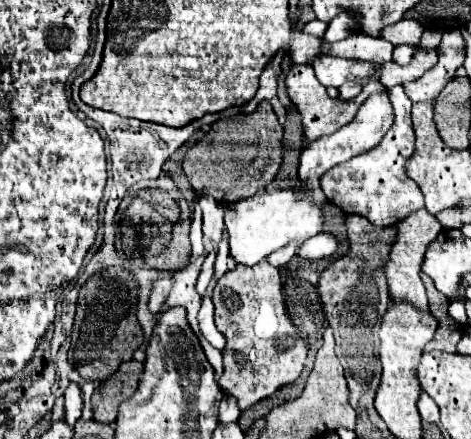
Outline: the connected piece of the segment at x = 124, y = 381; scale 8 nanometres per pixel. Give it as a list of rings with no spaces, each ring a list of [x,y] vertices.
[[[132,359],[132,361],[122,363],[116,373],[112,373],[108,379],[100,383],[100,387],[96,387],[92,395],[94,421],[114,423],[118,405],[134,395],[140,373],[142,373],[142,363]]]

